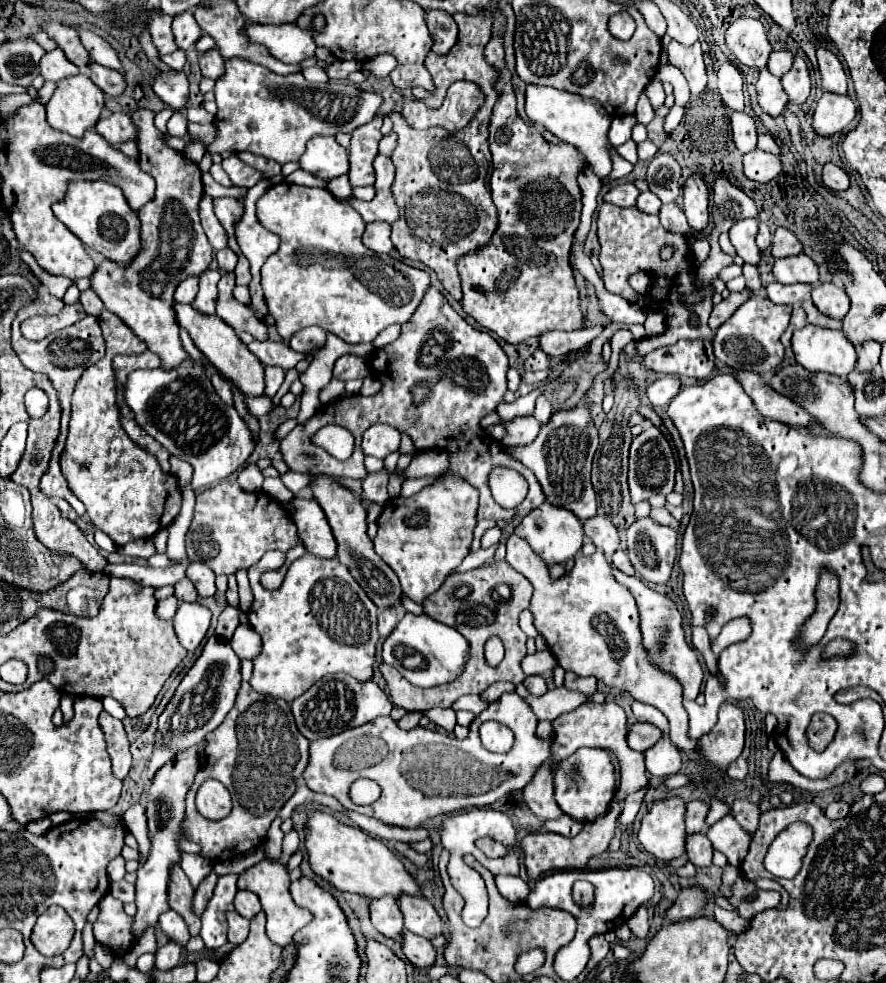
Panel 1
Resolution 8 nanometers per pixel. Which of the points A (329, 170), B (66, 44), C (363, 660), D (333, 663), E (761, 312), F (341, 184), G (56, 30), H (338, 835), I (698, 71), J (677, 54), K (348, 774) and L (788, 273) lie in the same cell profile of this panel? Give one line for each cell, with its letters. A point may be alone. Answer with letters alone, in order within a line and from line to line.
A
B G
C D
E
F
H
I J
K
L

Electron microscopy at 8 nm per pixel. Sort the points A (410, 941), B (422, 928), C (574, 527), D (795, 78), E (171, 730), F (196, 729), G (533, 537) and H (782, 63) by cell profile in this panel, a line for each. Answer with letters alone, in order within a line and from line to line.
A
B
C G
D
E F
H

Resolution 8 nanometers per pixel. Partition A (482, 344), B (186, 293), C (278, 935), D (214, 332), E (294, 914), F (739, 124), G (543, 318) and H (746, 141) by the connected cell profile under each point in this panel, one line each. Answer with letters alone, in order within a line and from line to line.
A
B
C E
D
F H
G

